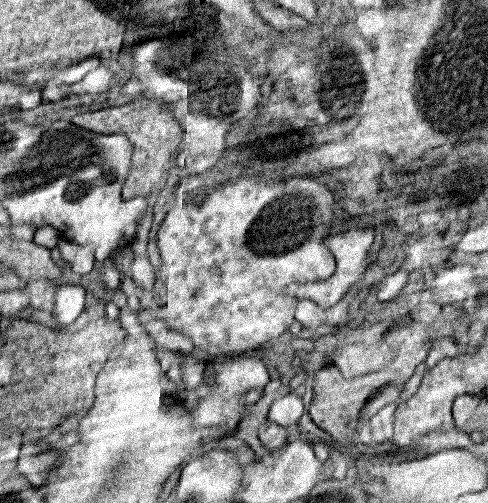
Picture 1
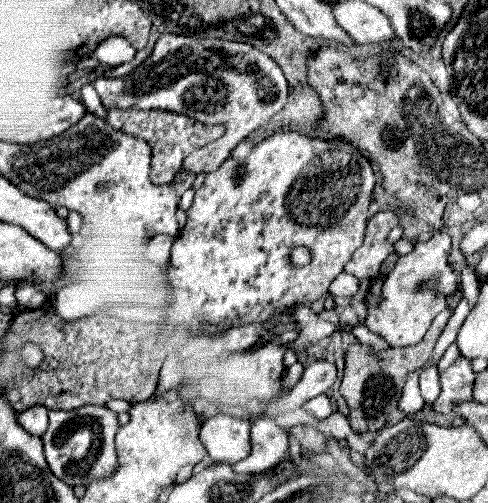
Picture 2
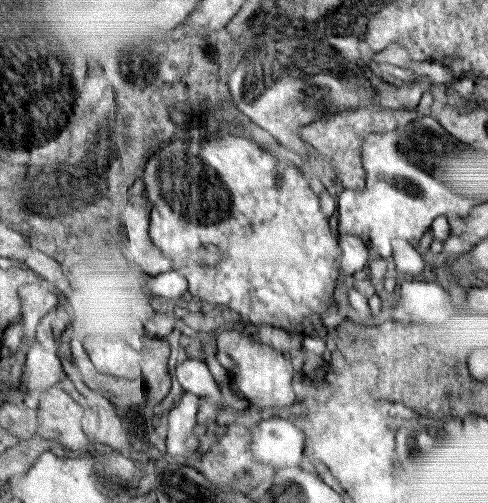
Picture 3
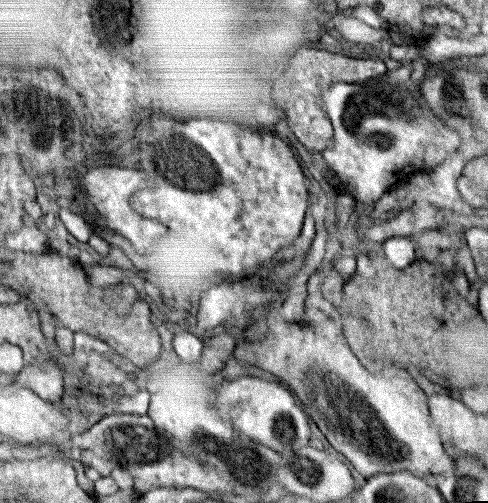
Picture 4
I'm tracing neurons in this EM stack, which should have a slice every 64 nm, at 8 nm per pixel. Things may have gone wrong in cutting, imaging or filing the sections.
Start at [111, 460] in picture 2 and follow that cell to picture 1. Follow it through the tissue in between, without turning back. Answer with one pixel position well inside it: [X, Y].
[36, 462]

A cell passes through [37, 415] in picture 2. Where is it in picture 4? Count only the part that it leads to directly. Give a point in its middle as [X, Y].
[482, 400]

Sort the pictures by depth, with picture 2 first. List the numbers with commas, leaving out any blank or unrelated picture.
2, 3, 1, 4

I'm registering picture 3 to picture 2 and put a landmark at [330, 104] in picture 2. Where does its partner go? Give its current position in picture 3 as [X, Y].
[188, 101]

